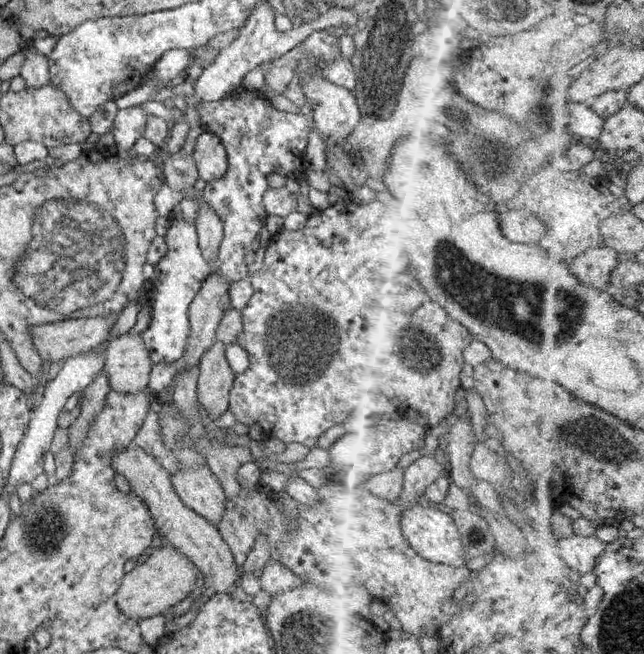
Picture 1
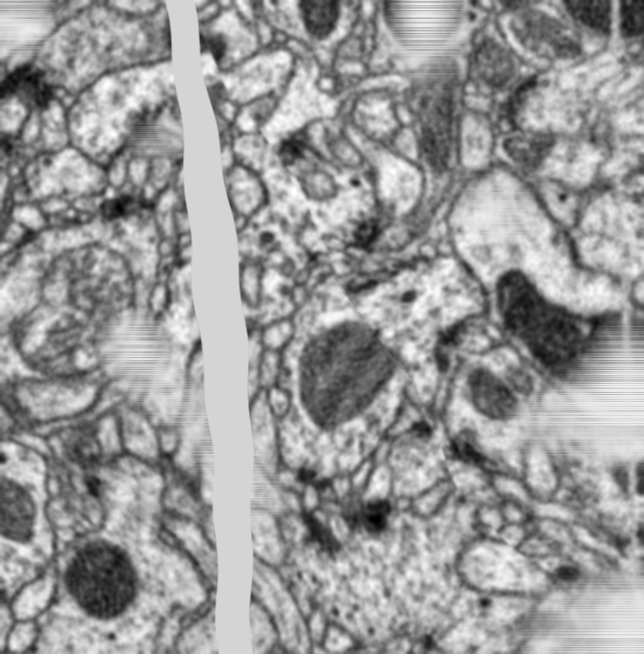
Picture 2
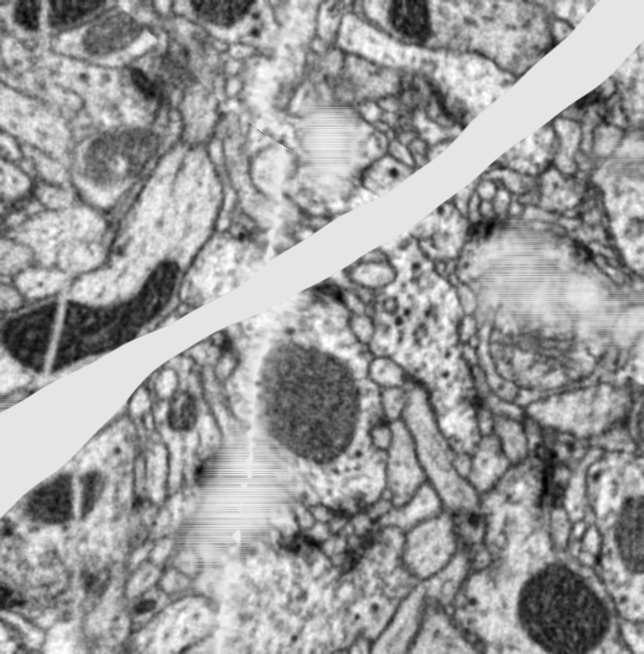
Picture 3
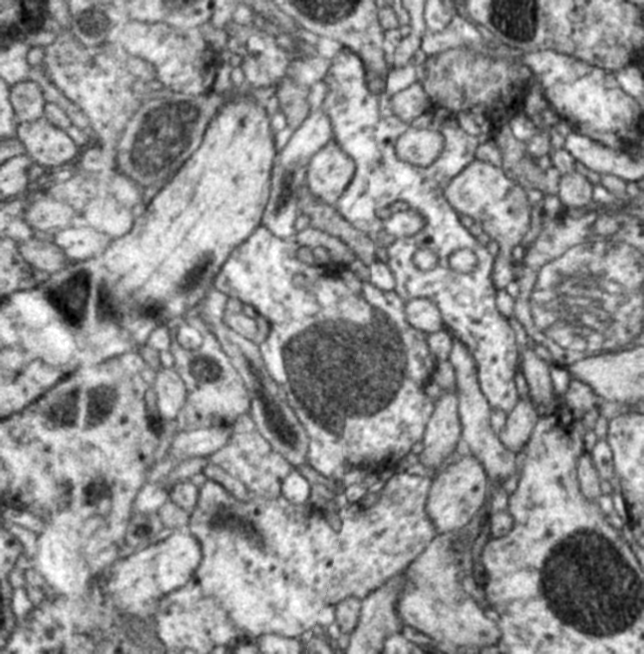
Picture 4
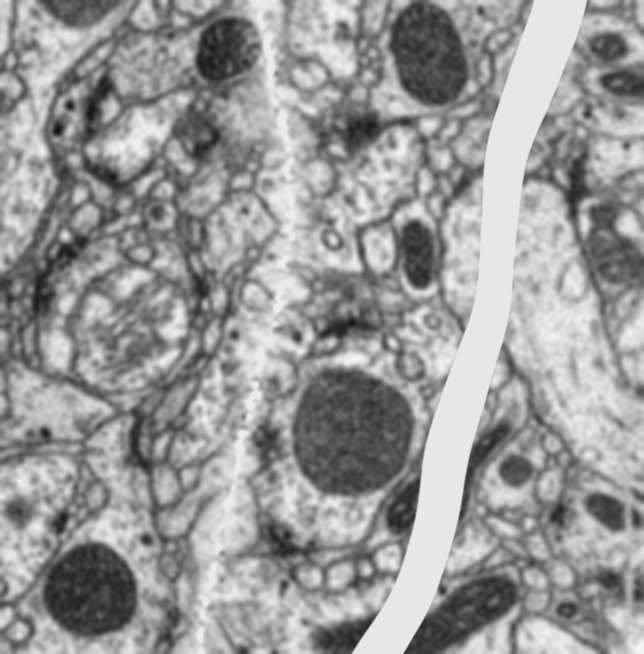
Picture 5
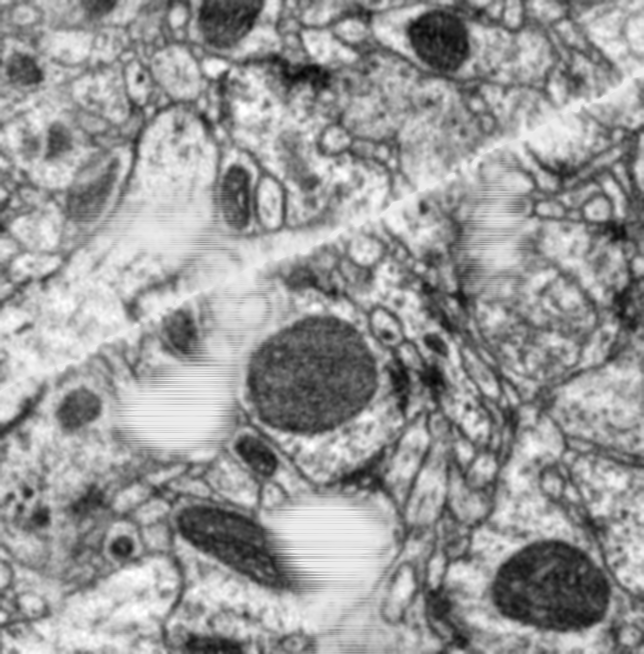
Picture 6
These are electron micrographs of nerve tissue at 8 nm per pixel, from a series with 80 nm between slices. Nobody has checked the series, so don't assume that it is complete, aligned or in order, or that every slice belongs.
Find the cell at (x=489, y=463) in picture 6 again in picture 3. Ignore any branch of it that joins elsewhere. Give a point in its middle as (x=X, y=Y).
(x=491, y=466)

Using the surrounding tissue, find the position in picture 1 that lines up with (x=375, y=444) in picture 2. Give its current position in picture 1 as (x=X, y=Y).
(x=338, y=417)

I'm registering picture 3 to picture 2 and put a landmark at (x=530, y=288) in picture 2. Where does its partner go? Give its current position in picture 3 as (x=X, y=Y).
(x=146, y=278)

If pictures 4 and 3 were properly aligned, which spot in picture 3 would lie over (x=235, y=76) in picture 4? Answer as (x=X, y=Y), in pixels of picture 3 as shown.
(x=173, y=107)

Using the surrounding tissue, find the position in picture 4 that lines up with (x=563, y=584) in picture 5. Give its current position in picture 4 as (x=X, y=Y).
(x=147, y=501)

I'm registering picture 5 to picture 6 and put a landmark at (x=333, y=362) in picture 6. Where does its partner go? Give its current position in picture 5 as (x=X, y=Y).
(x=333, y=414)

